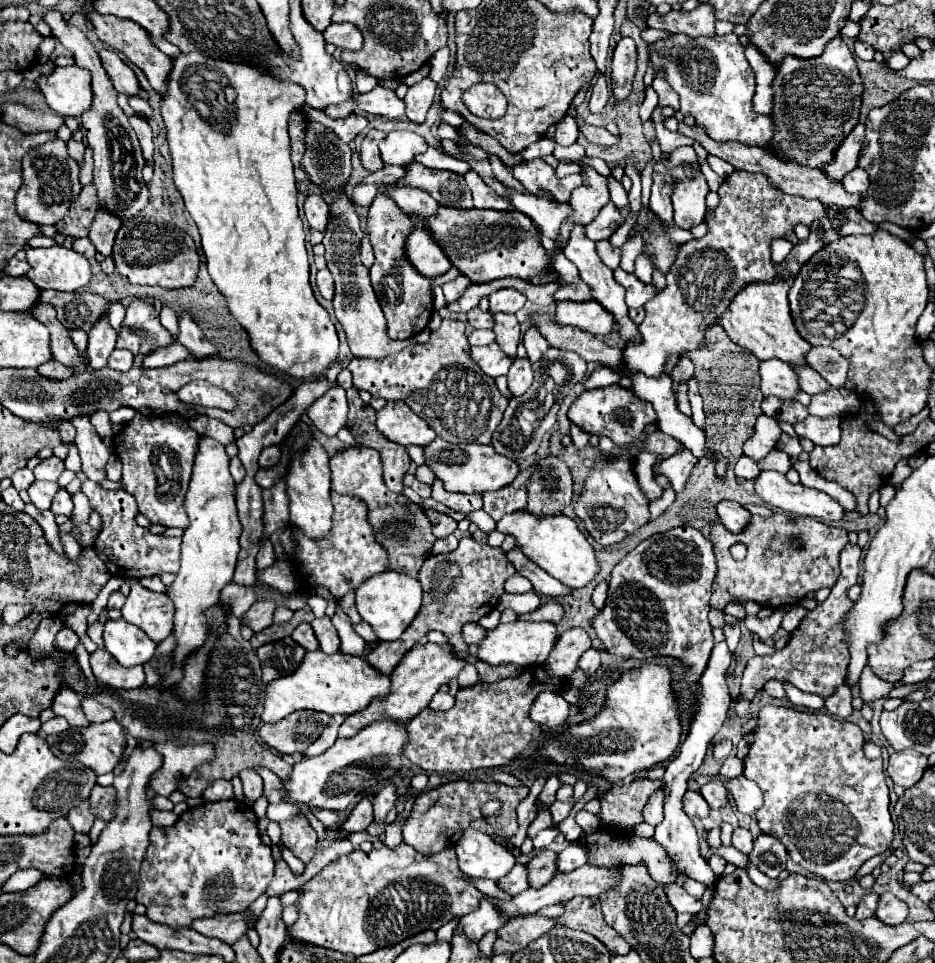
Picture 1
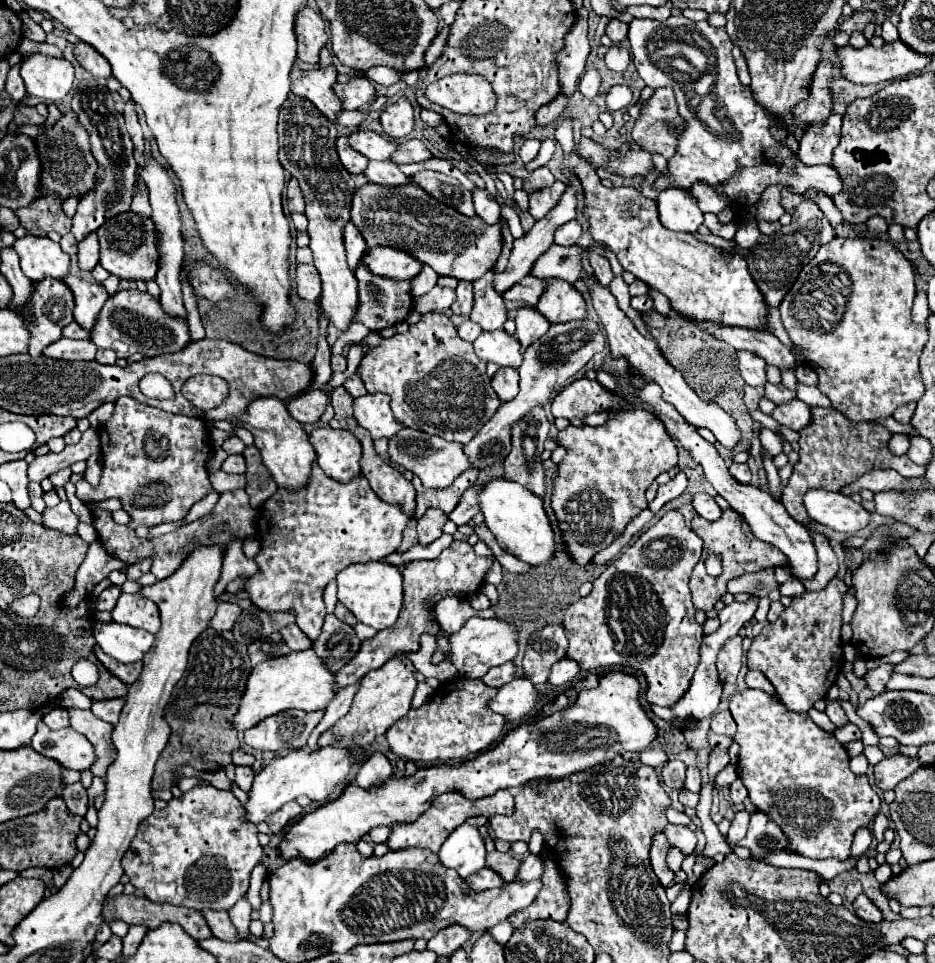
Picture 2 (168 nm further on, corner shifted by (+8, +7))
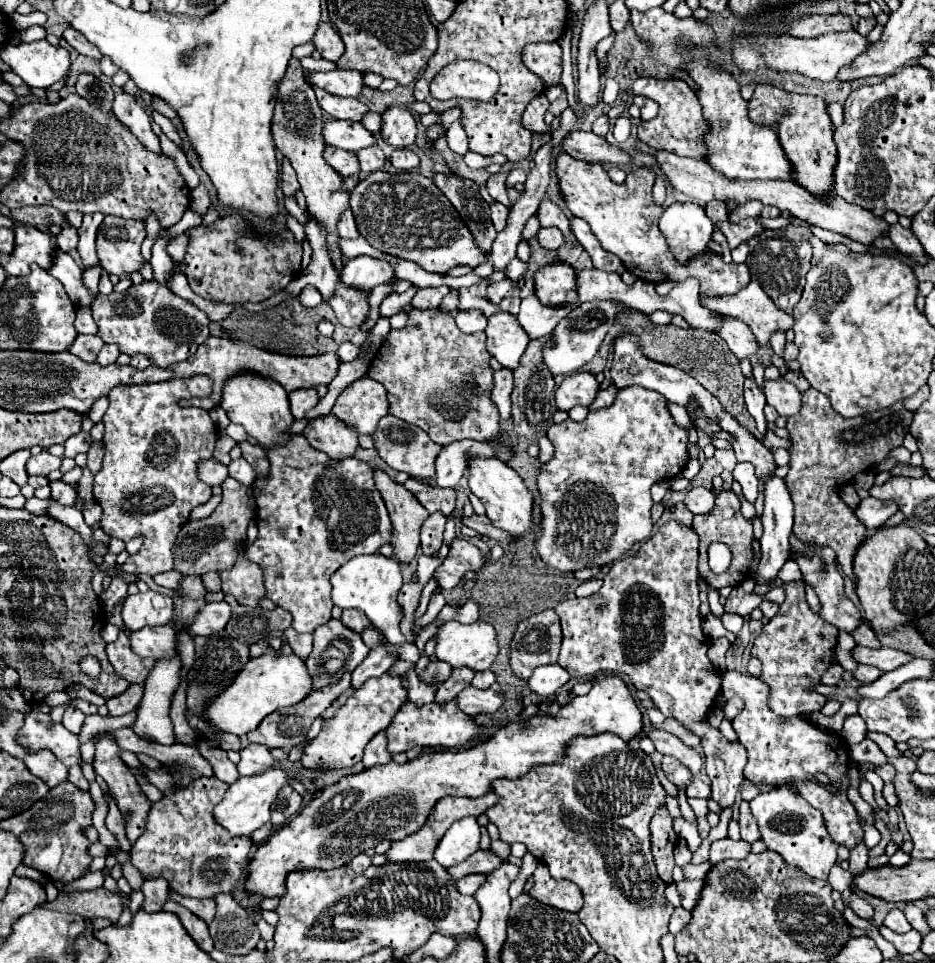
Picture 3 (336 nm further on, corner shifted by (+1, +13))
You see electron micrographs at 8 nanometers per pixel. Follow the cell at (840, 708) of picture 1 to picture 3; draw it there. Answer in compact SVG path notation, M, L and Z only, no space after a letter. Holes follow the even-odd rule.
M856 714L856 716L846 716L844 720L844 728L842 728L842 738L852 746L852 744L858 744L864 740L866 736L866 724L864 720Z

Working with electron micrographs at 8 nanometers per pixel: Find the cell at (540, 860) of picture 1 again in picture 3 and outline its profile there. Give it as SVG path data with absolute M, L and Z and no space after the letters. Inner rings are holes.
M480 850L480 852L474 852L470 858L466 858L462 864L456 864L452 868L448 868L448 872L452 874L454 880L460 880L462 876L466 874L474 874L474 872L480 872L480 874L490 874L494 868L498 868L504 860L500 856L496 856L492 850Z

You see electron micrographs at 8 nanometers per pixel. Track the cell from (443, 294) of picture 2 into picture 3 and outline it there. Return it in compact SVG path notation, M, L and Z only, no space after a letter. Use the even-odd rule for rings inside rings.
M440 286L440 288L418 288L416 296L412 298L412 306L420 308L420 310L432 310L438 308L442 298L450 292L448 286Z

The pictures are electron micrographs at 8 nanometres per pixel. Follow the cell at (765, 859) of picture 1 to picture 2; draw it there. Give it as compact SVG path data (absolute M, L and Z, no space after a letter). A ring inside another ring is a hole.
M755 810L751 812L749 830L741 846L749 848L753 858L759 858L771 850L789 850L789 840L783 830L775 822L771 822L769 814Z

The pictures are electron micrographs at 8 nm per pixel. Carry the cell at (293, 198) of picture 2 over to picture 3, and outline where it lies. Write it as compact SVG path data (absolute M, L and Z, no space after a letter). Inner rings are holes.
M282 160L282 174L280 174L282 178L282 192L286 194L286 196L296 196L296 192L300 190L300 184L298 184L298 178L296 178L296 172L294 172L294 168L292 168L292 164L290 164L290 160Z

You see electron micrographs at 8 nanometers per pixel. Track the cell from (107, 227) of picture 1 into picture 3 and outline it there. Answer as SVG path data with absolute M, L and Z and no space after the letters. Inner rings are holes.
M94 264L94 268L86 268L84 270L84 284L92 290L92 294L96 296L98 294L98 280L102 276L102 266L100 264Z

